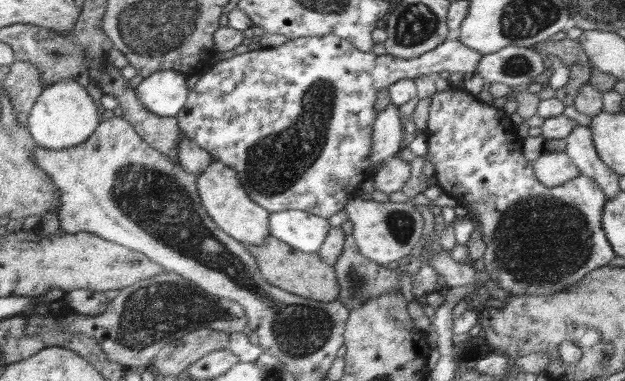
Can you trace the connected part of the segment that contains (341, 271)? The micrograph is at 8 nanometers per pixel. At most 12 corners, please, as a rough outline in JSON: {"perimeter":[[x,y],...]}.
{"perimeter":[[353,235],[332,267],[349,310],[401,288],[401,272],[365,258]]}

